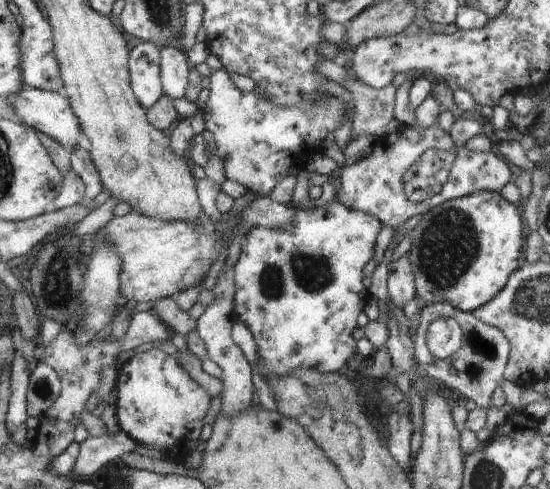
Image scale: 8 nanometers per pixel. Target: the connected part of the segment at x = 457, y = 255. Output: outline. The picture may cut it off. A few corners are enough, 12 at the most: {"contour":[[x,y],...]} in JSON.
{"contour":[[499,192],[429,209],[407,253],[421,305],[473,312],[524,256]]}

